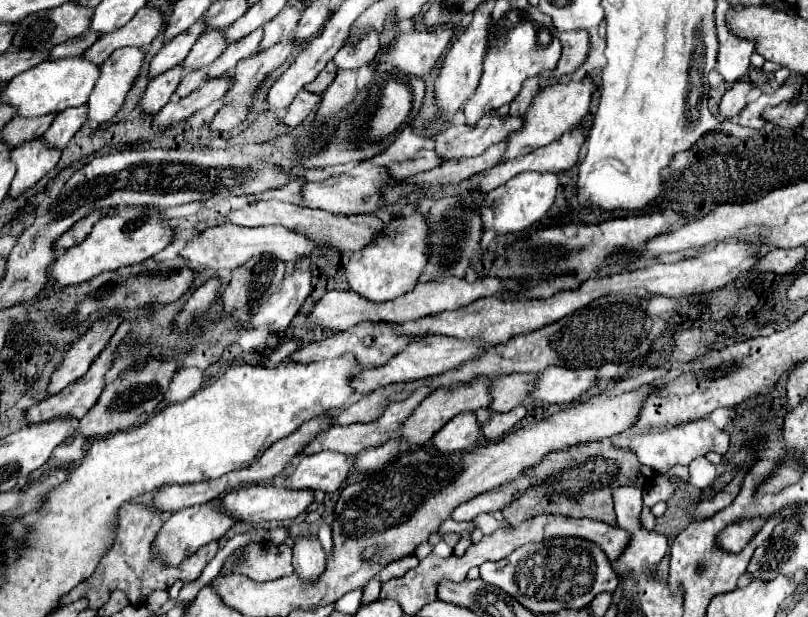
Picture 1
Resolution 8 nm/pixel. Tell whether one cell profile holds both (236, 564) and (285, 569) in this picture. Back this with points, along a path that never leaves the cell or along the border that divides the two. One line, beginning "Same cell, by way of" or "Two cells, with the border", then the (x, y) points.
Same cell, by way of (261, 568)

